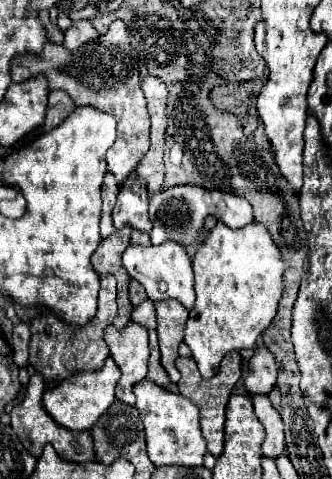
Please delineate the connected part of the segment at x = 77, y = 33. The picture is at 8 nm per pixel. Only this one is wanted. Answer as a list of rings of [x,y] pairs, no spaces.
[[[88,19],[72,21],[70,29],[64,31],[64,47],[70,51],[76,51],[82,43],[92,41],[96,37],[96,29]]]

